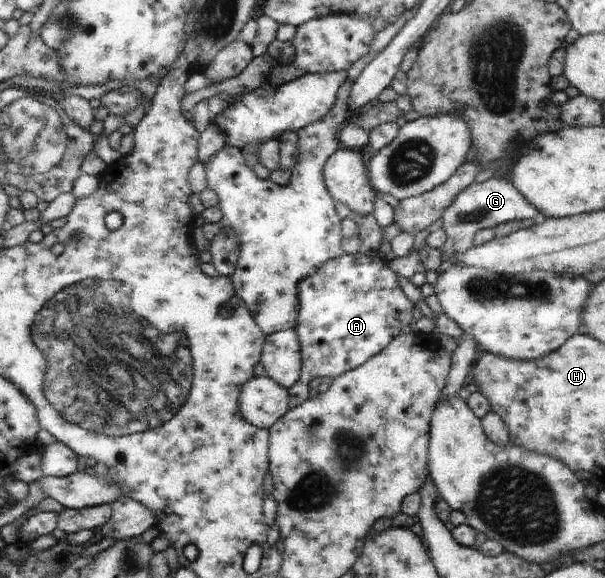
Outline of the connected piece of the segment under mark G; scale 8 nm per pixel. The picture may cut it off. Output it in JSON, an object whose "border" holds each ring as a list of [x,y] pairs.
{"border":[[[492,177],[487,181],[481,181],[479,184],[473,181],[441,213],[441,226],[445,231],[446,238],[445,243],[441,245],[439,250],[443,265],[453,264],[455,253],[461,253],[467,247],[471,247],[473,235],[477,232],[477,229],[494,229],[497,225],[503,223],[526,218],[534,219],[538,214],[541,213],[537,209],[533,209],[533,205],[529,205],[529,201],[525,201],[525,197],[522,197],[521,193],[518,193],[511,183],[505,181],[505,179]]]}

